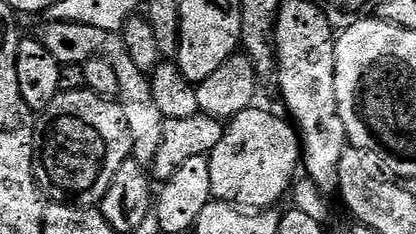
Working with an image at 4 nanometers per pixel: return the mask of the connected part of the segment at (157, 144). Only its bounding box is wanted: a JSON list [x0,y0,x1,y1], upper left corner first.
[39,20,166,167]

